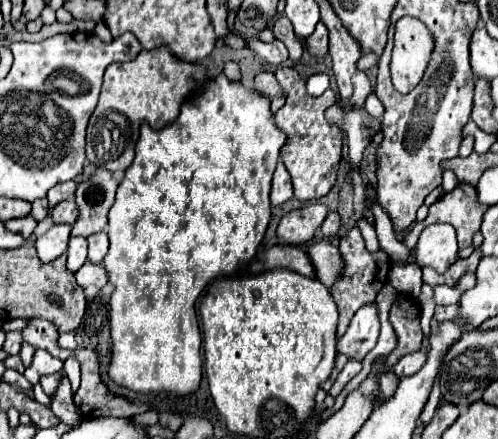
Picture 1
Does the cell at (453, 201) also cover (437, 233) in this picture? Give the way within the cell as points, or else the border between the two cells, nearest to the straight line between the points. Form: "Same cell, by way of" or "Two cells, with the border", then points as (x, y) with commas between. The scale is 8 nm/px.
Two cells, with the border (416, 247), (420, 234), (424, 231), (424, 228), (427, 228), (432, 224), (444, 223), (452, 225), (456, 229), (459, 249)

